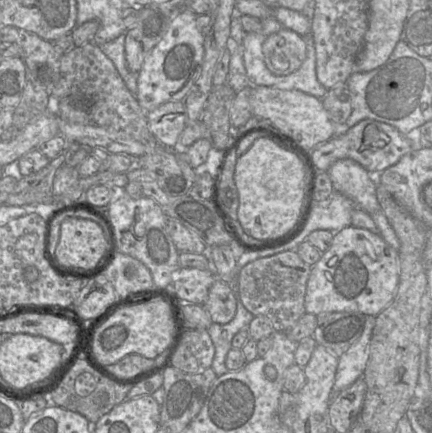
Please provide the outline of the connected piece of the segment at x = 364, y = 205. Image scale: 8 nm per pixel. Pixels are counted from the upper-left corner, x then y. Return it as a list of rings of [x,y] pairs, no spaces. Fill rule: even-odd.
[[[350,158],[337,160],[327,170],[334,190],[350,198],[356,207],[369,214],[382,211],[377,198],[377,185],[365,169],[355,160]]]

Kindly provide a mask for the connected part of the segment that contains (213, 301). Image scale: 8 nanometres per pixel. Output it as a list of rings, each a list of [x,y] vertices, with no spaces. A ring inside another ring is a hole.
[[[216,279],[209,289],[208,298],[203,304],[213,323],[226,324],[235,316],[237,302],[233,290],[226,282]]]

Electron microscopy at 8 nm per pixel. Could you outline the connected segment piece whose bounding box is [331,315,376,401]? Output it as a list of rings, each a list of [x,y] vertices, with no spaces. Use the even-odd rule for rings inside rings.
[[[366,315],[364,331],[361,337],[339,357],[335,383],[331,392],[331,401],[343,389],[363,377],[369,355],[370,341],[375,327],[376,316]]]

